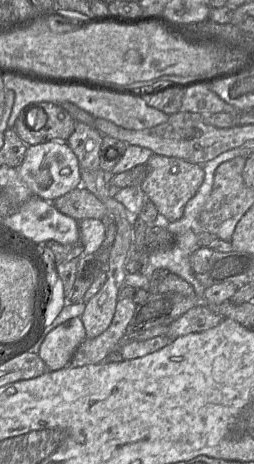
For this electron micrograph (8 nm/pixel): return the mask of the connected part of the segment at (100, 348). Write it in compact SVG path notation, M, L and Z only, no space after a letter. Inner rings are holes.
M119 298L109 327L94 338L86 338L76 349L70 366L84 366L104 361L128 331L136 303L130 298Z

